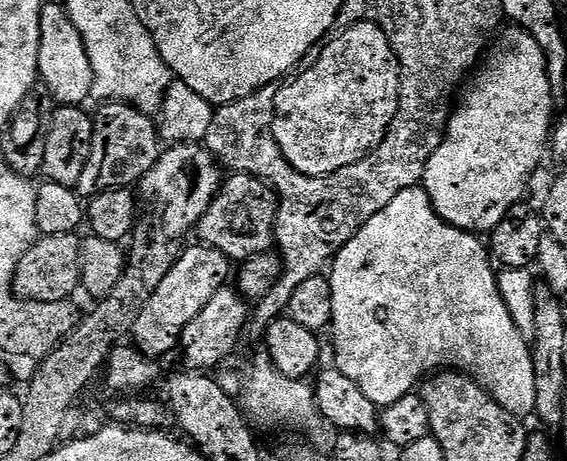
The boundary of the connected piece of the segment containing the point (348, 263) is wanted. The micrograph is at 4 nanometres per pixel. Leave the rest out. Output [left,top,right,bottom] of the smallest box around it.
[327,186,535,416]

